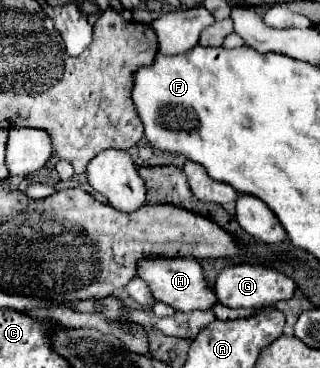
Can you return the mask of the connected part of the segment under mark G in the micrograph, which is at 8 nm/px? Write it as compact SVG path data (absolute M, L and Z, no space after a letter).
M234 264L224 268L214 284L218 302L230 306L230 308L266 308L274 306L276 302L290 300L296 292L296 284L290 276L286 276L280 270L254 266L254 264Z

